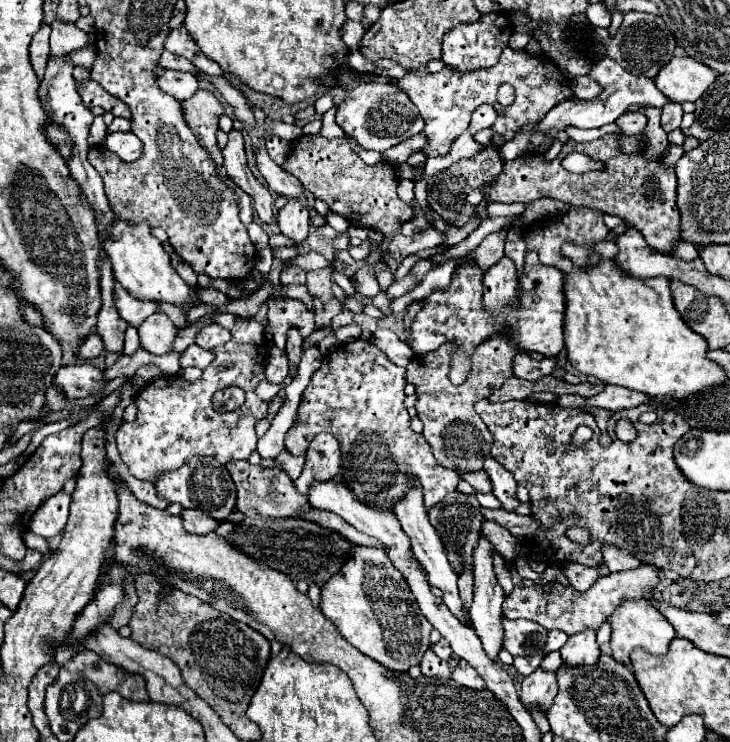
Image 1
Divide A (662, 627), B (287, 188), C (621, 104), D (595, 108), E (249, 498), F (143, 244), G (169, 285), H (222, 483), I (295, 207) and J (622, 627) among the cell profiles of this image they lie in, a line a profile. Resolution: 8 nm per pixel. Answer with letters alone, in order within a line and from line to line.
A J
B
C D
E
F G
H
I

